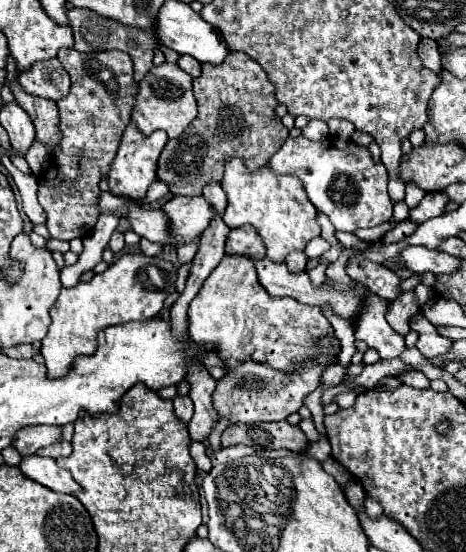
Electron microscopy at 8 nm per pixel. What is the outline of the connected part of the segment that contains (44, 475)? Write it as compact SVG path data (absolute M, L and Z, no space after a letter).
M38 454L24 456L20 462L20 470L34 482L50 488L52 492L62 494L76 494L80 492L80 486L74 482L72 474L68 470L62 470L56 460L44 458Z

